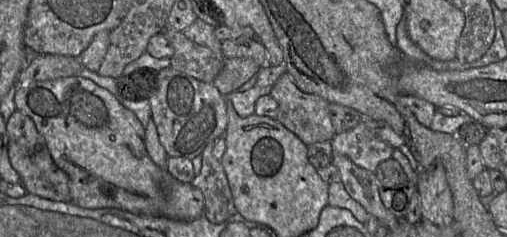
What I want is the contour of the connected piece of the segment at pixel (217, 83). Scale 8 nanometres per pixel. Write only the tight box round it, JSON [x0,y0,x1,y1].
[213,58,262,97]

